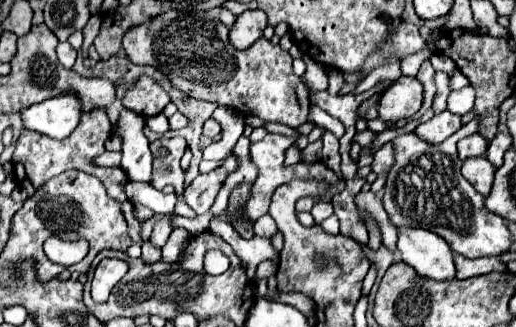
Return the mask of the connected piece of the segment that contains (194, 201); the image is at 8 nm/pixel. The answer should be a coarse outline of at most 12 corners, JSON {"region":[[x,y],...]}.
{"region":[[233,156],[223,166],[199,174],[187,188],[185,200],[203,214],[225,178],[237,168]]}

